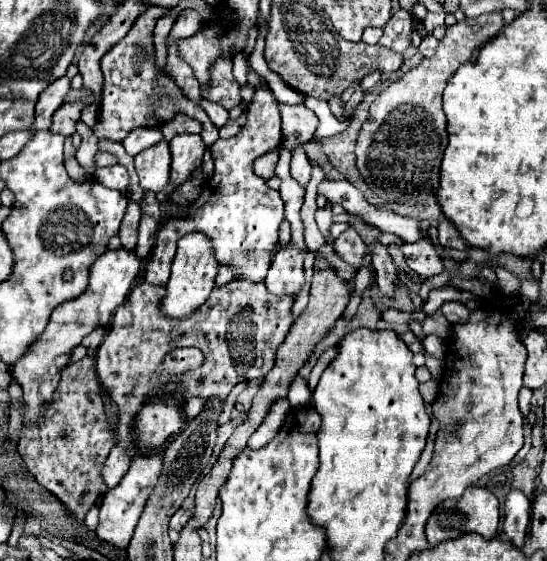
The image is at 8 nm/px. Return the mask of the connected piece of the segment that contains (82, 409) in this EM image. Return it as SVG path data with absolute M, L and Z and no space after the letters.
M86 356L62 370L62 378L50 410L46 412L44 426L40 426L40 430L20 432L18 452L28 470L42 486L48 486L48 490L56 494L78 518L84 518L90 506L94 506L108 490L102 480L102 468L110 448L114 446L114 436L106 420L100 382L94 366L88 366Z

